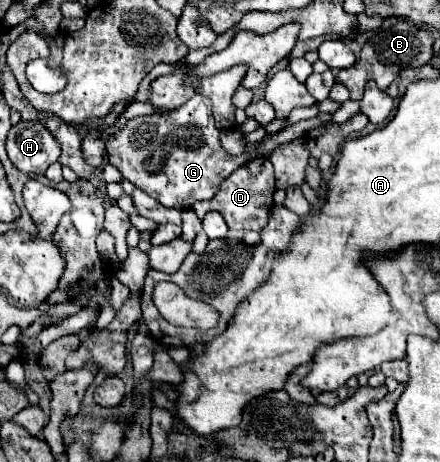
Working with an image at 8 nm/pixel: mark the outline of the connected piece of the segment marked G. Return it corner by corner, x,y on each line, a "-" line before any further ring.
193,96
183,106
165,112
131,118
121,130
113,132
107,142
109,164
115,166
125,180
147,192
165,208
191,208
197,200
209,200
217,186
239,166
247,156
229,156
221,148
219,130
211,116
211,102
205,96

